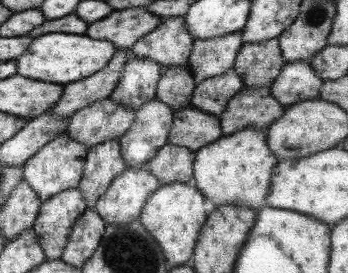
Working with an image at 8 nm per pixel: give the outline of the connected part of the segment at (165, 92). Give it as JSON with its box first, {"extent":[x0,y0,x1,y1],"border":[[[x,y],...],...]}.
{"extent":[155,67,195,112],"border":[[[188,67],[163,68],[158,79],[155,99],[170,107],[172,112],[187,107],[191,102],[191,95],[195,83]]]}

